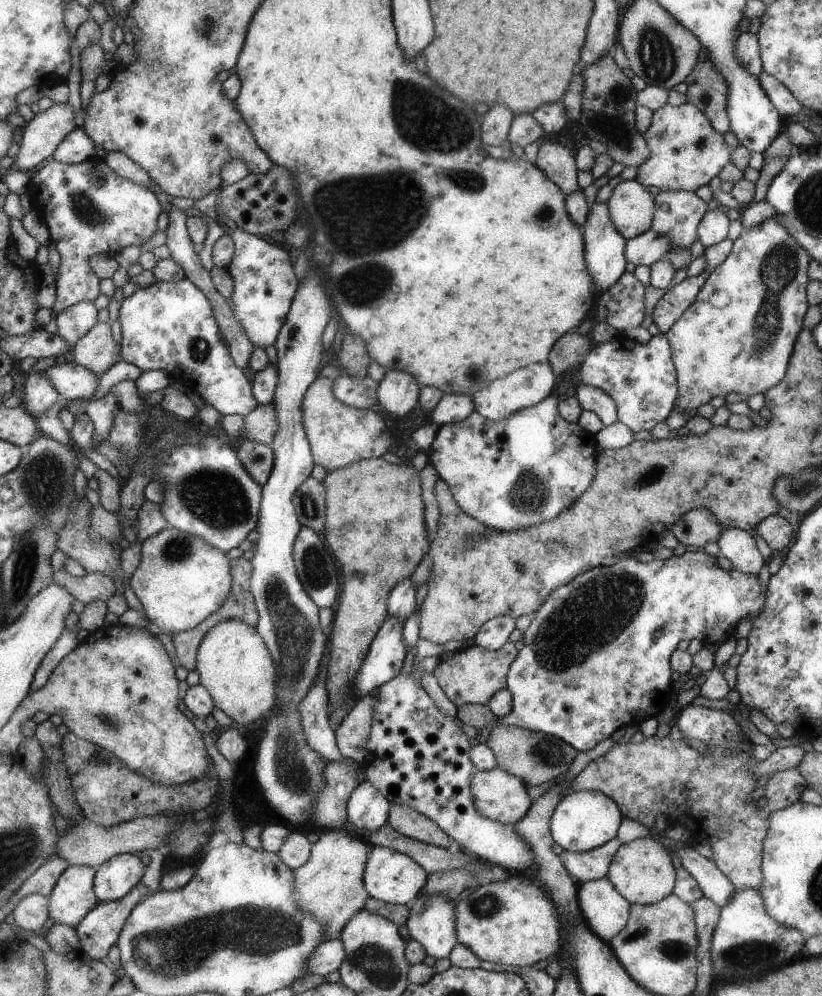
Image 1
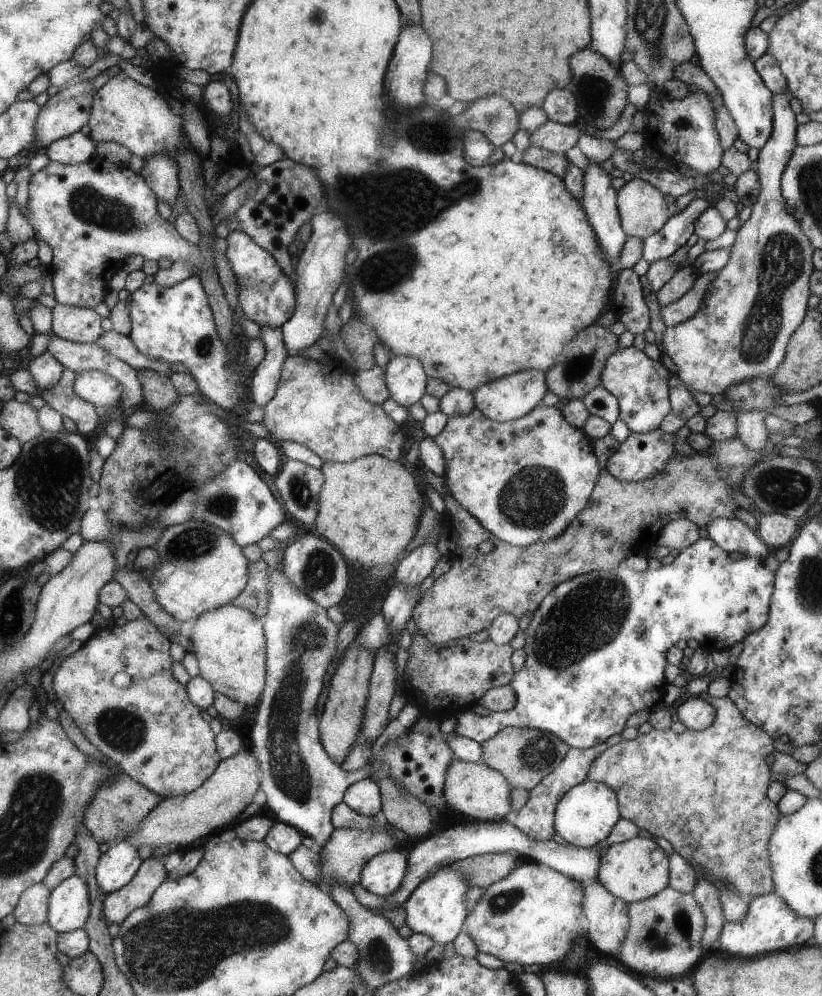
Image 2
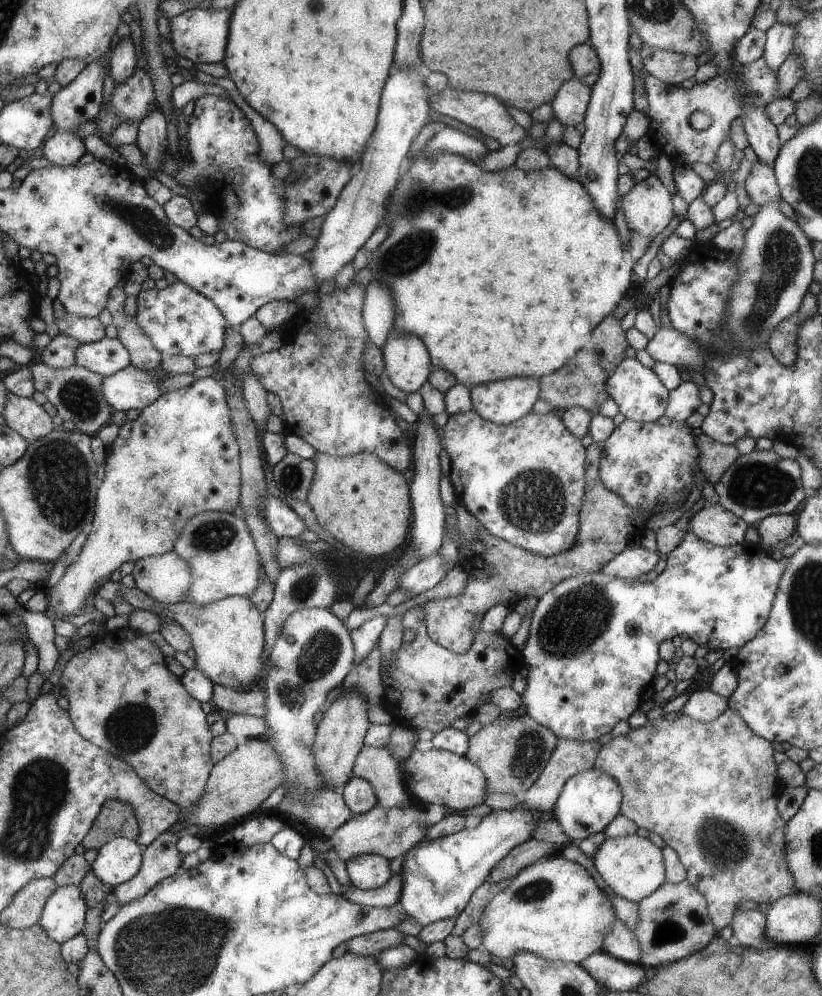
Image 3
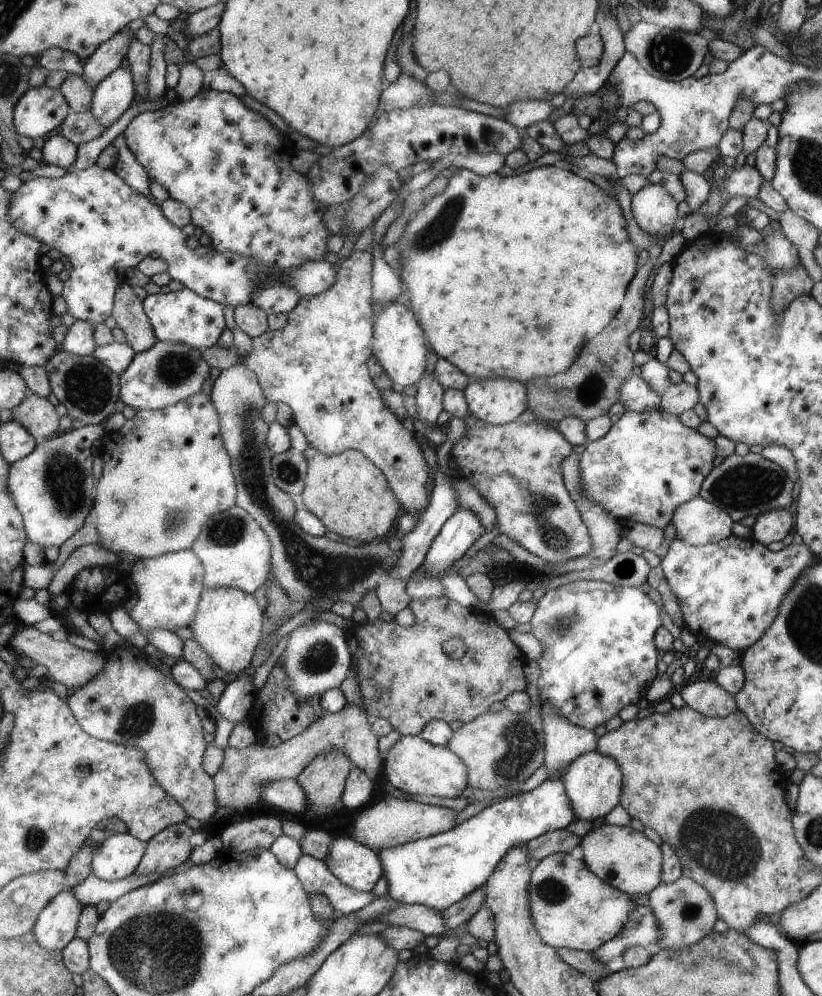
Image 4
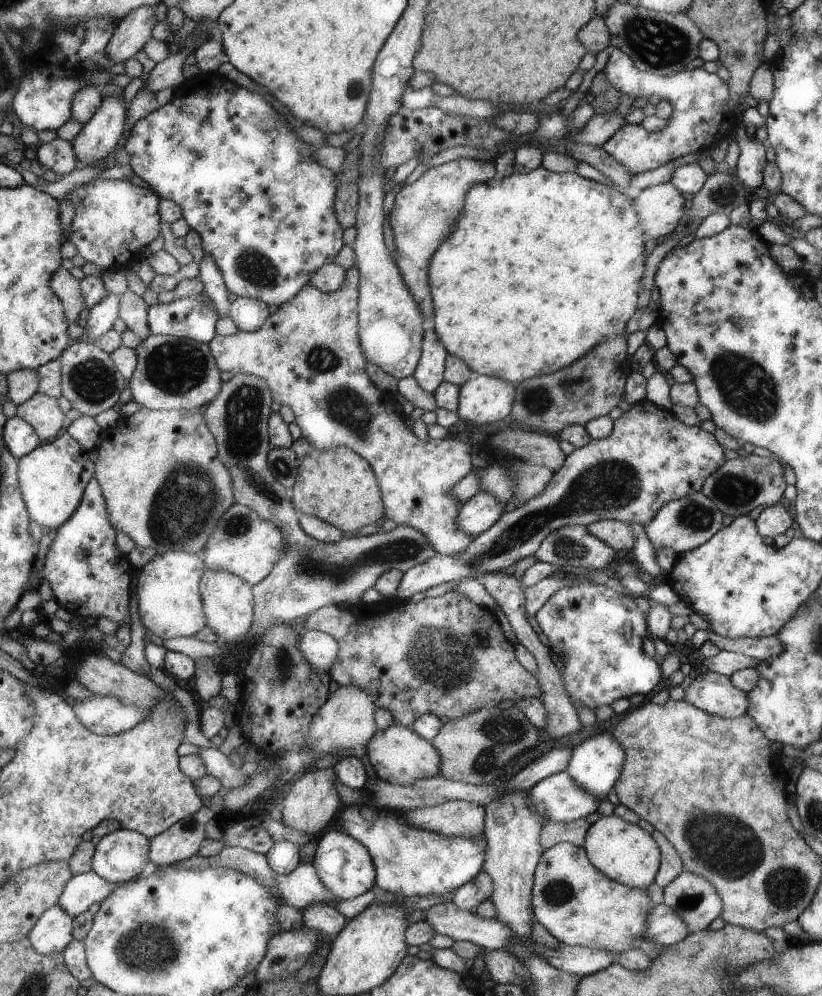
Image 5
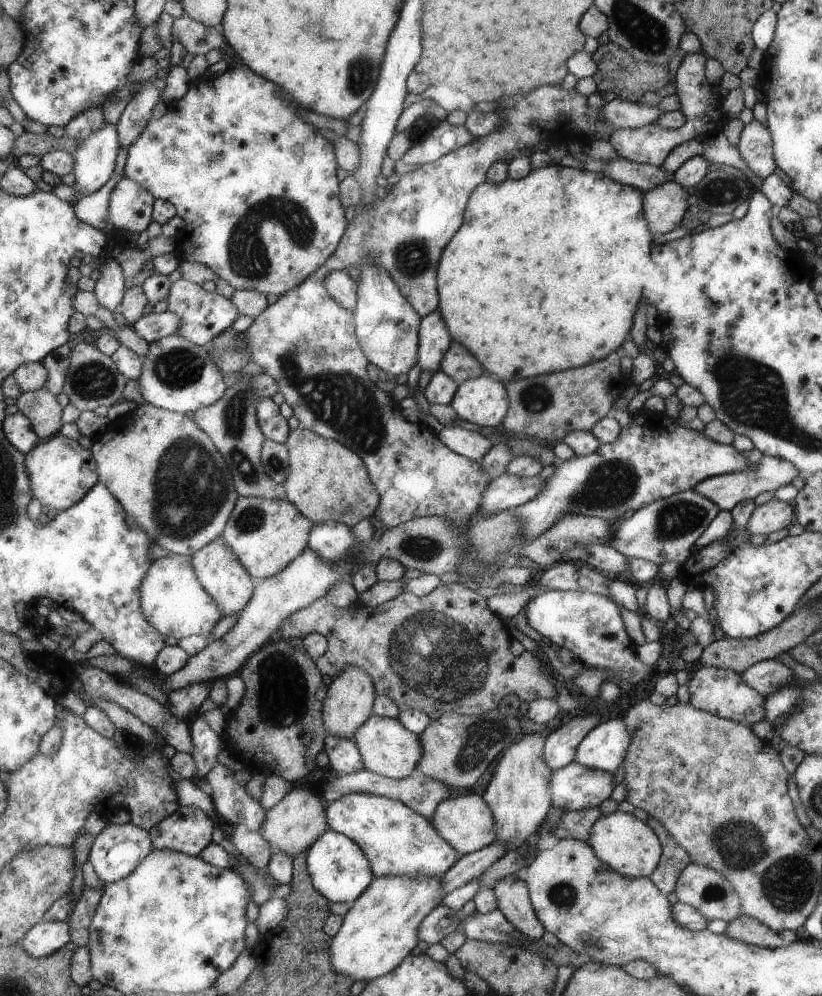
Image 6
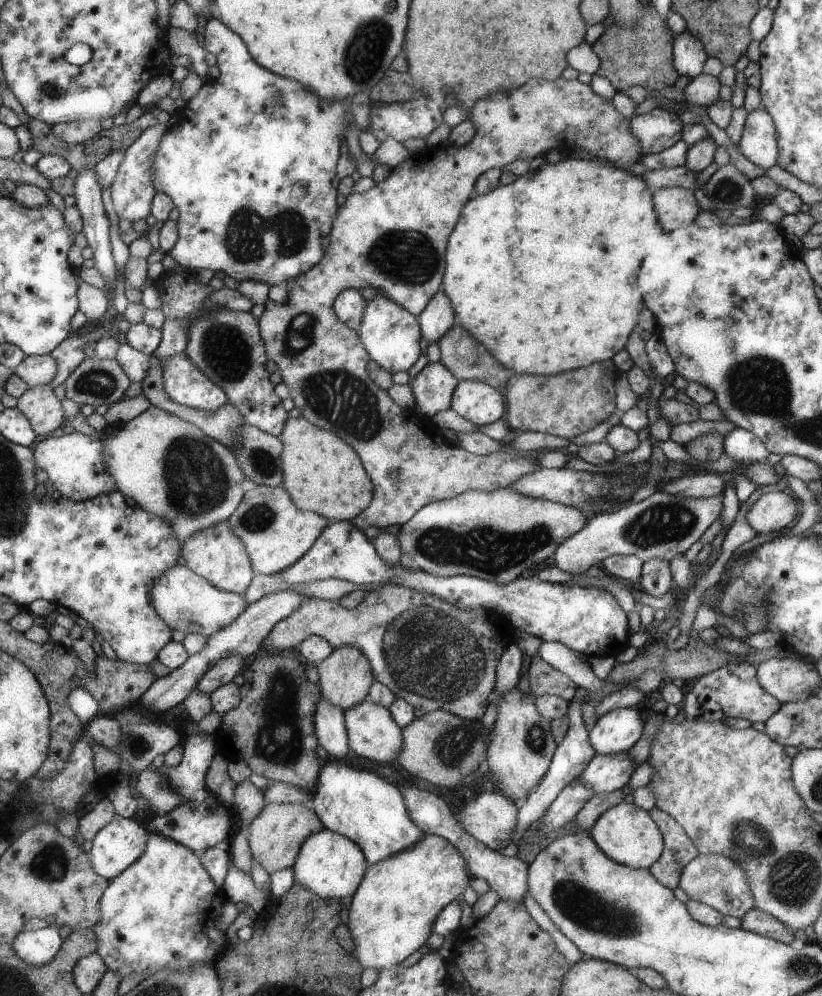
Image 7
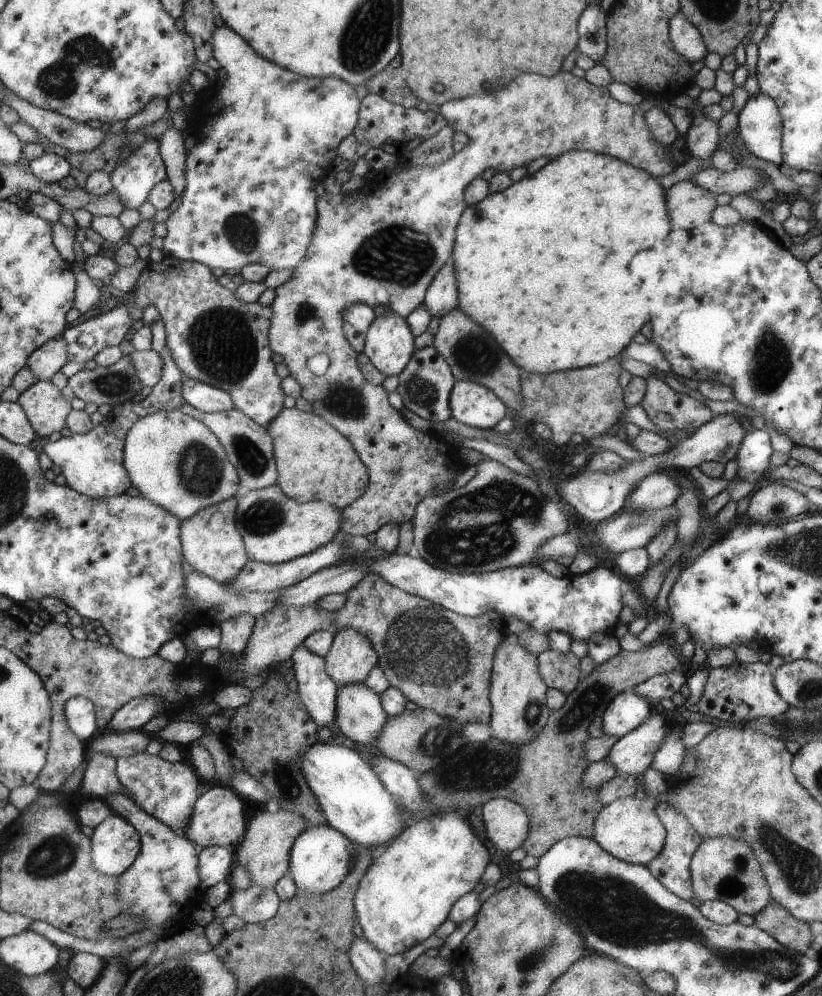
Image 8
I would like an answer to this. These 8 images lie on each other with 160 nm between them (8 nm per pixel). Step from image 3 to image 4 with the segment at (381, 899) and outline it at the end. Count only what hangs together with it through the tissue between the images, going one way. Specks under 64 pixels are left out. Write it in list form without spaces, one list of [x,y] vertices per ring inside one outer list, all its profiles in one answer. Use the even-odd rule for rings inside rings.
[[[302,853],[294,867],[295,875],[302,880],[307,894],[323,894],[335,913],[350,914],[361,910],[377,896],[370,891],[357,891],[339,882],[324,862]]]

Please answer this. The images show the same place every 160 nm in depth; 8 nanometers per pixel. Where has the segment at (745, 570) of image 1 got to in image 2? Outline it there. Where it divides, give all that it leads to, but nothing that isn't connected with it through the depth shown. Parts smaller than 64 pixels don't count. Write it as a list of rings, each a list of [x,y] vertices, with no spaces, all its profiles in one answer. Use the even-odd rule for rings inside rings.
[[[715,518],[706,528],[708,538],[727,554],[738,552],[764,561],[772,551],[741,520]]]

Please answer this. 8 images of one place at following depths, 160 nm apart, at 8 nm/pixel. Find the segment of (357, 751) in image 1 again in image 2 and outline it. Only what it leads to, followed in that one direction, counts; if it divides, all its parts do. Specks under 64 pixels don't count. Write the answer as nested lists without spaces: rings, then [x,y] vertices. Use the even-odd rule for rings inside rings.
[[[383,648],[376,649],[373,673],[370,675],[369,697],[366,699],[365,717],[358,741],[367,740],[369,744],[381,734],[391,718],[388,716],[390,700],[395,692],[395,659]]]

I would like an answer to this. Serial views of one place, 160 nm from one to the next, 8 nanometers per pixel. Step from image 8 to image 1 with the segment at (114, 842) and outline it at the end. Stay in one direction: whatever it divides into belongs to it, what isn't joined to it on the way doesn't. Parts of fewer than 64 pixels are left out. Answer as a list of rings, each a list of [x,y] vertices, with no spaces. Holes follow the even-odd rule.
[[[122,853],[98,868],[95,878],[96,896],[99,903],[115,902],[127,897],[141,884],[147,866],[140,854]]]

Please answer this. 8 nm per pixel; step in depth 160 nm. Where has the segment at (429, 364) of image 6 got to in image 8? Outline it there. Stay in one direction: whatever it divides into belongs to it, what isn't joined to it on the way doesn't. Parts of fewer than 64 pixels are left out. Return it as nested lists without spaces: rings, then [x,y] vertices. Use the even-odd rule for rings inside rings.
[[[450,259],[430,282],[422,303],[432,317],[440,316],[440,318],[458,306],[457,282]]]

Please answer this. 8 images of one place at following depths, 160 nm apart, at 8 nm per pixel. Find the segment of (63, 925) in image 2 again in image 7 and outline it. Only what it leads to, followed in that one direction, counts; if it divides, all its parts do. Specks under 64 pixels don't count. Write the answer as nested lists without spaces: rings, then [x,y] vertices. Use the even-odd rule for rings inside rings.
[[[57,926],[23,931],[13,942],[19,958],[31,965],[46,966],[63,948],[63,936]]]

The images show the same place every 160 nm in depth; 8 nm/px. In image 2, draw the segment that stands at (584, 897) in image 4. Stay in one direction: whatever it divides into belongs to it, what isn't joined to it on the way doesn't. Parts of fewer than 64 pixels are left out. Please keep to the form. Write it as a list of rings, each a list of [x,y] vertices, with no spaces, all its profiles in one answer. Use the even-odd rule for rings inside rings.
[[[523,861],[507,877],[501,878],[480,896],[463,922],[462,932],[473,940],[478,953],[495,956],[500,964],[515,962],[523,966],[537,964],[549,968],[549,964],[559,962],[571,951],[571,946],[585,937],[585,930],[579,928],[577,916],[581,914],[583,894],[574,880],[550,867],[534,861]]]

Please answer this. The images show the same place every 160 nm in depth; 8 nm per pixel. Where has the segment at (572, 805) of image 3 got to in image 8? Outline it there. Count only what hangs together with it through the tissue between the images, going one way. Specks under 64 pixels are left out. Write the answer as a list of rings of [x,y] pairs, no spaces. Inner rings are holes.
[[[633,689],[621,690],[611,698],[610,705],[600,716],[603,735],[625,737],[648,717],[648,702],[635,694]]]

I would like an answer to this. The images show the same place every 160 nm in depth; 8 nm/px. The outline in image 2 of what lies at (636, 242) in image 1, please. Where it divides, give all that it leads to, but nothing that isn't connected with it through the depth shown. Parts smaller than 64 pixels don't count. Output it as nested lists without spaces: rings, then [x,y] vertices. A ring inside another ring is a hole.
[[[693,198],[683,210],[675,212],[658,233],[641,238],[641,258],[651,263],[671,256],[687,243],[694,233],[695,220],[708,207],[705,198]]]

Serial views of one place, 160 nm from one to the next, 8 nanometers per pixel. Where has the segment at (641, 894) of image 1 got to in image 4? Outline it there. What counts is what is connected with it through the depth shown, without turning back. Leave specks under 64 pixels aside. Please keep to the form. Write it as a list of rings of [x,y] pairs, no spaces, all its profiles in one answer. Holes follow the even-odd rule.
[[[603,823],[599,828],[587,832],[578,846],[583,851],[582,862],[589,870],[602,882],[609,883],[623,894],[647,895],[662,882],[661,848],[646,838],[642,832],[637,832],[630,826],[611,826]]]

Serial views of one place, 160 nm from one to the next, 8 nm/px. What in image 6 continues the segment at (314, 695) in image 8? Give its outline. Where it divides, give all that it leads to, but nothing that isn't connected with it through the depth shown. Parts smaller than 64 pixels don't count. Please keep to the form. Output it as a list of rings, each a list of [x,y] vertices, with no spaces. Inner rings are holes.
[[[326,730],[323,752],[328,756],[326,770],[333,769],[339,774],[354,773],[365,768],[358,747],[351,739],[338,737]]]

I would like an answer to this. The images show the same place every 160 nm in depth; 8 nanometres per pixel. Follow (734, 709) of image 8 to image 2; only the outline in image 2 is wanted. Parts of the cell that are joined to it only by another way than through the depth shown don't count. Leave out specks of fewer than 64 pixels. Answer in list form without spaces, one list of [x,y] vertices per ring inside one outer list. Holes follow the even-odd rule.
[[[702,694],[686,695],[677,708],[677,720],[686,729],[699,732],[714,724],[715,710]]]

